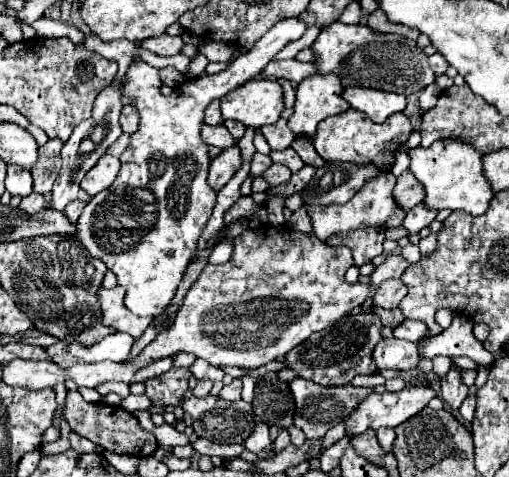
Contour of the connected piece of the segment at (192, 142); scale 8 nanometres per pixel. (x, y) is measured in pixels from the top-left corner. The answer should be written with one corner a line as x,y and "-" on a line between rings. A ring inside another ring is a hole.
285,18
255,42
249,52
233,60
227,70
187,78
181,86
173,88
169,96
163,96
159,90
158,69
145,62
129,66
123,94
135,98
141,126
121,154
121,170
111,188
93,196
77,220
77,238
91,250
91,254
95,254
95,258
103,258
107,268
115,272
119,286
127,290
125,304
133,314
151,318
163,314
163,308
167,308
167,302
175,296
183,270
187,268
187,262
191,262
201,232
211,218
215,206
215,190
207,184
211,156
207,144
201,140
205,108
257,76
283,46
299,40
305,28
307,26
299,22
299,18
-
139,188
149,190
157,202
141,202
139,194
115,194
115,190
131,192

